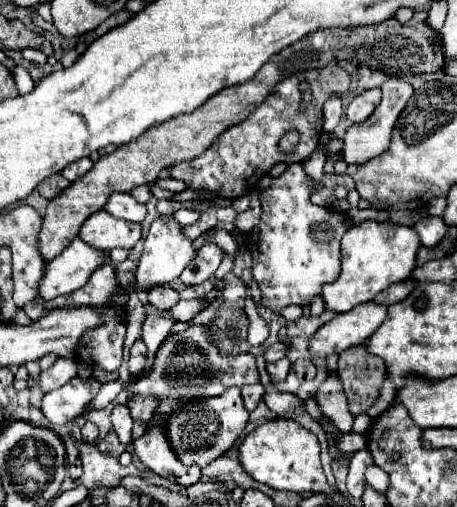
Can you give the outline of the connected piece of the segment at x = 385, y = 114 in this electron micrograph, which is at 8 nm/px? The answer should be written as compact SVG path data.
M388 79L384 85L382 85L382 101L380 105L376 107L376 111L364 121L364 123L358 123L358 125L352 125L346 135L344 135L344 149L342 149L342 159L348 163L348 165L364 165L368 163L370 159L378 157L380 153L384 153L390 145L390 133L394 129L394 121L398 119L398 113L406 107L408 99L412 97L414 89L410 83L406 81L398 81L398 79Z

